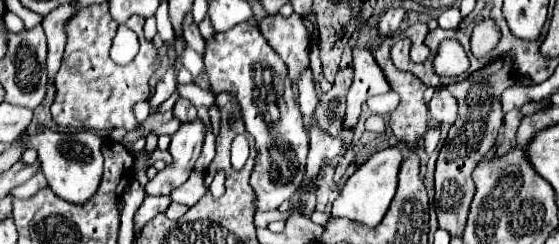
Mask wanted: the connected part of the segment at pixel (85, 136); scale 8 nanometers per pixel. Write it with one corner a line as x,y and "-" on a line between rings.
38,127
34,133
26,133
24,147
32,147
38,153
40,169
48,179
50,189
68,203
86,203
98,189
102,179
102,137
94,131
60,133
52,129

